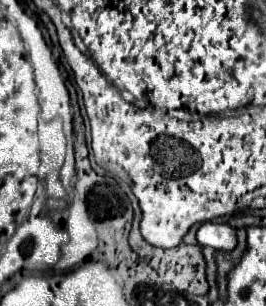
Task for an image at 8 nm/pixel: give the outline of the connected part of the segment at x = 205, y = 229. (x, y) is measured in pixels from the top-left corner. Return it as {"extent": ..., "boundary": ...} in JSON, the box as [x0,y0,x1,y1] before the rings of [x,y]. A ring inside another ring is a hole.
{"extent":[197,222,237,252],"boundary":[[[205,222],[197,230],[197,242],[201,246],[211,246],[215,250],[227,250],[231,252],[237,246],[235,230],[229,224],[219,222]]]}

